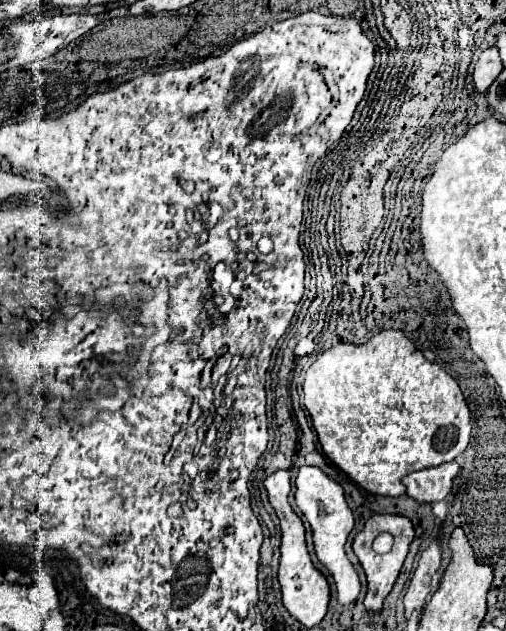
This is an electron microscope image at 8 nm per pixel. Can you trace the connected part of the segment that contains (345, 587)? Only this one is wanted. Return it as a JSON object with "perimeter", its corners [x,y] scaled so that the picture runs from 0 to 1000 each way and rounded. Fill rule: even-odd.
{"perimeter":[[[615,737],[591,740],[583,772],[587,772],[583,797],[595,807],[595,813],[603,816],[603,823],[611,826],[615,842],[619,842],[623,880],[646,899],[646,905],[658,911],[658,921],[666,930],[666,952],[674,959],[690,959],[706,949],[713,927],[709,927],[709,914],[698,902],[694,889],[682,880],[682,857],[702,832],[702,823],[682,794],[678,775],[670,765],[662,765],[654,756],[646,756],[630,740],[615,740]]]}

